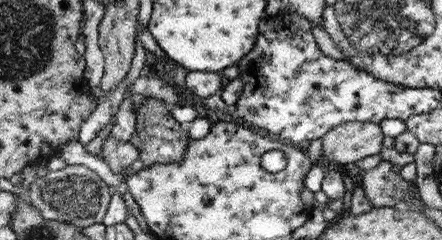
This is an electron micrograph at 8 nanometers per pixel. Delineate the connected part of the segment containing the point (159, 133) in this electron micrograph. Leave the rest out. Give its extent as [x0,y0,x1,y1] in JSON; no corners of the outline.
[129,97,187,167]

